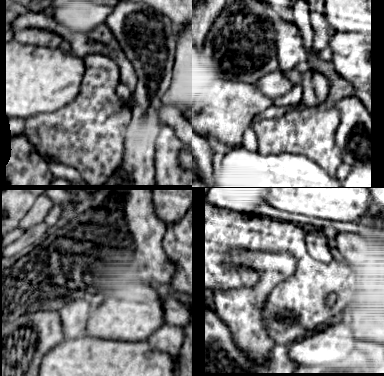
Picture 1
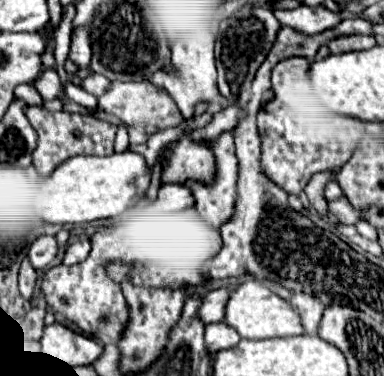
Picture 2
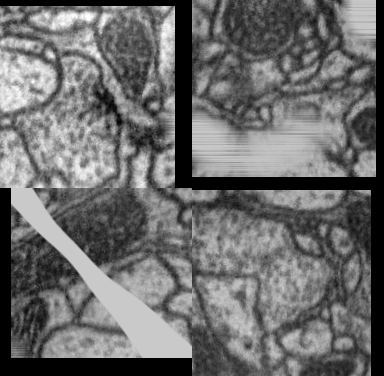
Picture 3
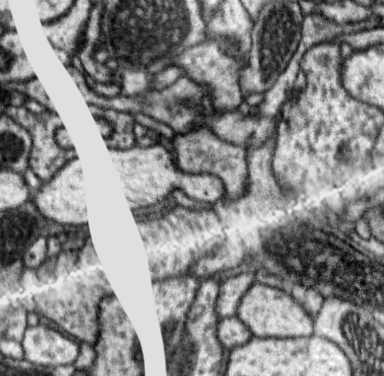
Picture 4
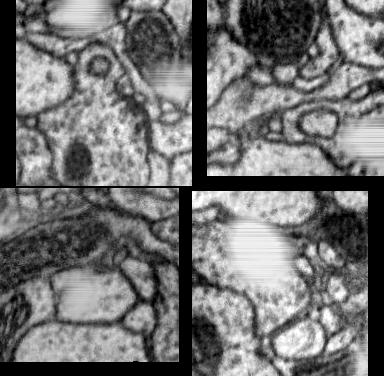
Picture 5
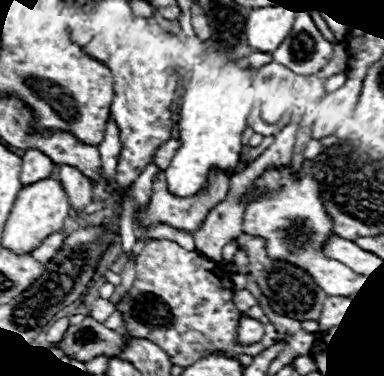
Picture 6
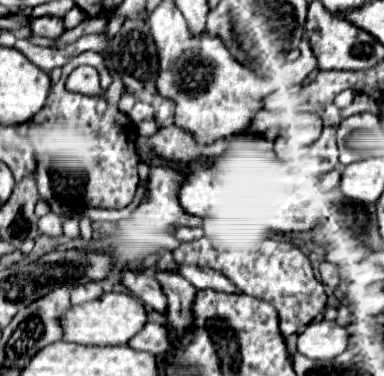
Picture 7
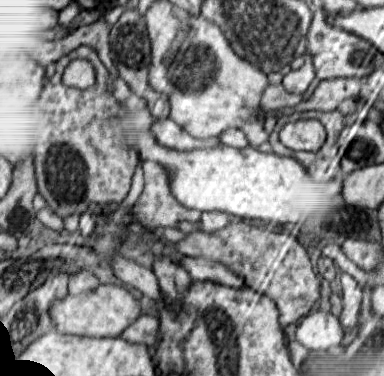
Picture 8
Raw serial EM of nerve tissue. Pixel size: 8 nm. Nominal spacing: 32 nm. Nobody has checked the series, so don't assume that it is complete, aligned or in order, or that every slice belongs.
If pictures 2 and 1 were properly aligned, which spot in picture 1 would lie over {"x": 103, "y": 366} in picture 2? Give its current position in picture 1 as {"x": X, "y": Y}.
{"x": 292, "y": 362}

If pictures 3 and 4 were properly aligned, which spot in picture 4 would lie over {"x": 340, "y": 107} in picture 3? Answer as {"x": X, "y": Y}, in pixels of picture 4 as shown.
{"x": 35, "y": 130}

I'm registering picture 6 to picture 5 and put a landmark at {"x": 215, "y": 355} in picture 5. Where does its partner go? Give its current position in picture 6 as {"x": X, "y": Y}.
{"x": 47, "y": 85}

